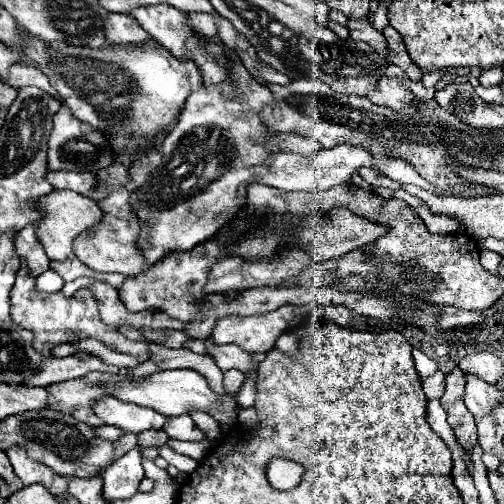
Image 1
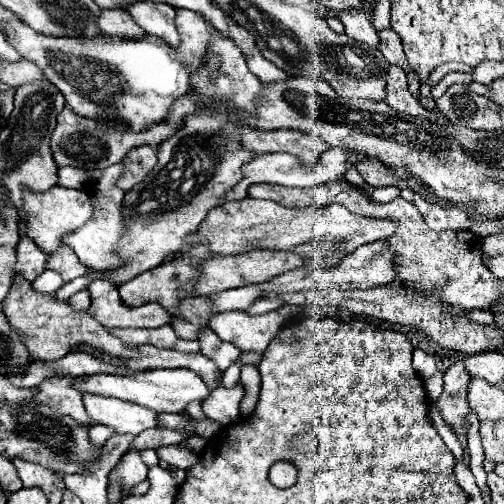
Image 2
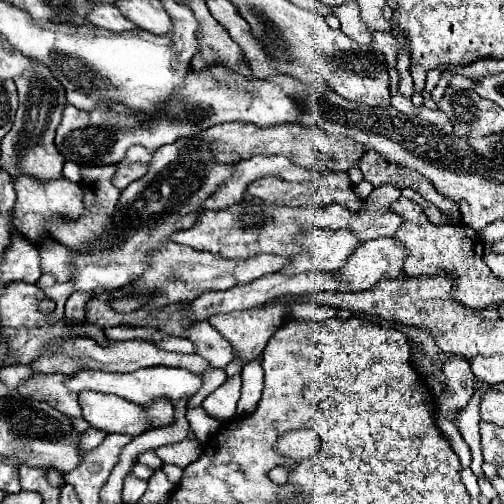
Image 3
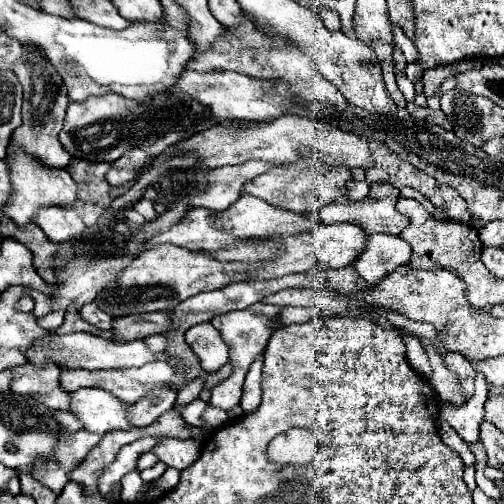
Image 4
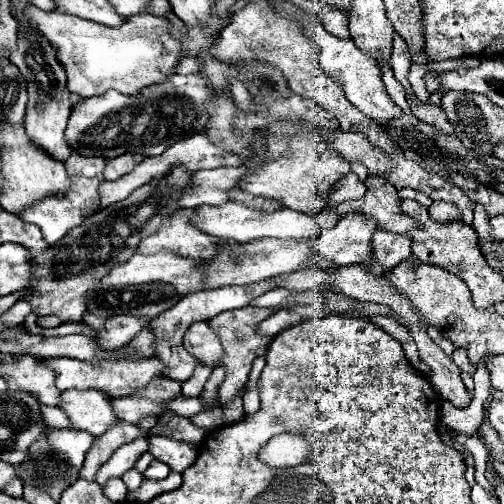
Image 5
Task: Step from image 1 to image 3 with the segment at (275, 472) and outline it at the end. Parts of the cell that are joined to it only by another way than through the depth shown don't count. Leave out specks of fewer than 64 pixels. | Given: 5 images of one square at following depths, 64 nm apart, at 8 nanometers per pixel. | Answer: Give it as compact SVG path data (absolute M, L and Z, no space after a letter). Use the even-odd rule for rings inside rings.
M276 466L274 470L270 470L270 480L280 486L288 484L288 478L290 478L290 470L286 466Z

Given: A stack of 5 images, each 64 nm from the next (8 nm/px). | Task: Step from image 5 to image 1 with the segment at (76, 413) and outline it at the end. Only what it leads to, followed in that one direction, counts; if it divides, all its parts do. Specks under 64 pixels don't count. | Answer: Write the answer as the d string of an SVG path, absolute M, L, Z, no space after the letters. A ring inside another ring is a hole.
M114 396L100 398L94 404L94 412L106 424L118 426L124 432L134 432L134 434L140 434L140 432L150 430L150 428L162 430L166 424L166 416L162 416L160 412L146 408L146 406L132 404L132 402L116 400Z

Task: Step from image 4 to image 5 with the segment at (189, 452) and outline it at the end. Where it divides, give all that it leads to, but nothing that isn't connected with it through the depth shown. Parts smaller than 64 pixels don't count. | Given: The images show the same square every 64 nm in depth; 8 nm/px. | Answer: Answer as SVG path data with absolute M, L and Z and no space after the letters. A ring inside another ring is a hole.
M148 436L150 448L148 452L168 464L176 472L184 472L196 460L196 446L180 440L172 440L166 436Z

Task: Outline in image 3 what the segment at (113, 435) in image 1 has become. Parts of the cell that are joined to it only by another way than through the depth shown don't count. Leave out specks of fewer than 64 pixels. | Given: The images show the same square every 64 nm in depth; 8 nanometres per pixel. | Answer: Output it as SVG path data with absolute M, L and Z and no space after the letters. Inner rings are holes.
M88 428L88 430L82 434L82 438L80 438L82 450L94 450L96 446L102 444L102 440L106 438L106 434L108 434L108 432L100 432L100 430L96 430L96 428Z

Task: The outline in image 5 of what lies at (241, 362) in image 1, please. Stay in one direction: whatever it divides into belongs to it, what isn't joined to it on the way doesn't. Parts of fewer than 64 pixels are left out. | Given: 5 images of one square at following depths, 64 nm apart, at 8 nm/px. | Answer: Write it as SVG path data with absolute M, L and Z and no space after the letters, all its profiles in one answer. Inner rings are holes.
M198 322L188 328L184 334L184 348L198 358L200 364L216 368L222 362L224 348L218 334L208 326L208 322Z

